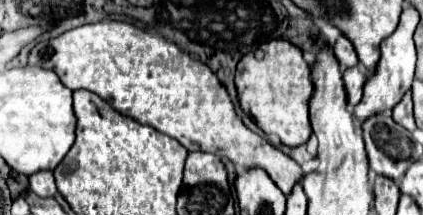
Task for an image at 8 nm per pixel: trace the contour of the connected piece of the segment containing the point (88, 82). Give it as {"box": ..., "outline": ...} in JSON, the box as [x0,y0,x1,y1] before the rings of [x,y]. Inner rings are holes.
{"box":[29,21,303,195],"outline":[[[99,21],[95,25],[83,25],[71,31],[65,31],[63,35],[39,41],[31,53],[29,53],[29,65],[39,65],[45,69],[53,69],[59,79],[69,87],[71,91],[87,89],[95,95],[99,95],[103,101],[107,101],[115,111],[121,115],[127,115],[141,125],[151,125],[153,129],[177,139],[187,151],[205,151],[219,157],[227,157],[233,161],[237,169],[247,167],[261,167],[269,173],[269,177],[275,181],[275,185],[283,191],[283,195],[291,195],[293,185],[303,177],[303,169],[285,153],[269,145],[263,137],[249,131],[241,119],[237,117],[233,103],[227,95],[227,89],[219,83],[217,75],[211,73],[211,69],[195,59],[193,55],[179,51],[175,43],[169,43],[161,35],[147,33],[131,23],[125,21]]]}

